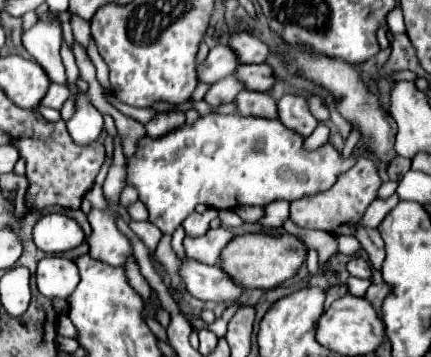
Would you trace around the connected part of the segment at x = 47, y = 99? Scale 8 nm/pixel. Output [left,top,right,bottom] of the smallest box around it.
[42,82,70,110]

